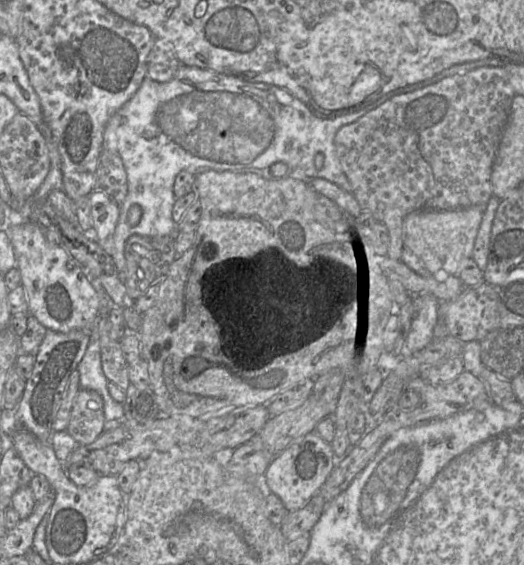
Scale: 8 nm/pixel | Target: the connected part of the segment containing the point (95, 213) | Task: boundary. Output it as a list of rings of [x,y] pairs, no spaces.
[[[97,190],[89,195],[89,203],[97,241],[109,241],[118,222],[120,206],[106,193]]]

